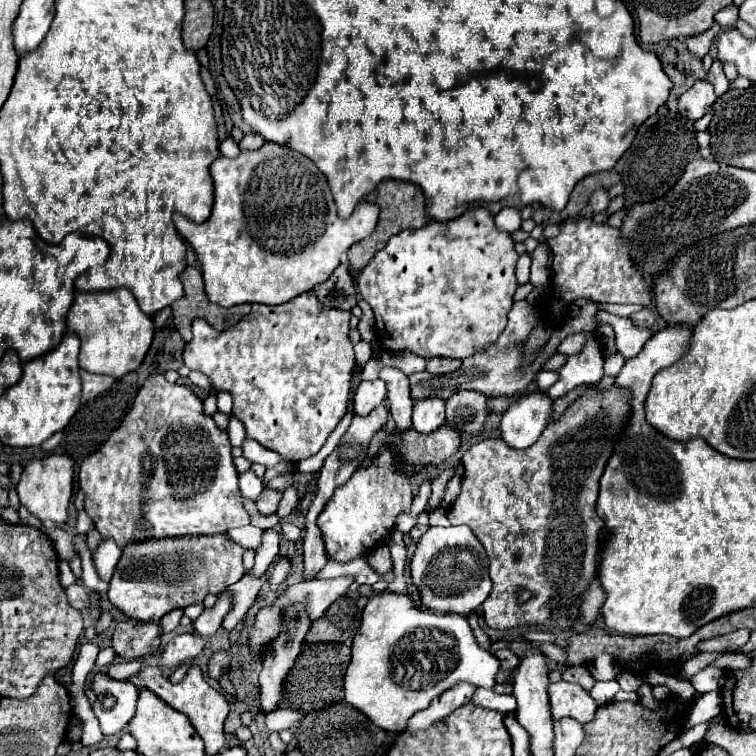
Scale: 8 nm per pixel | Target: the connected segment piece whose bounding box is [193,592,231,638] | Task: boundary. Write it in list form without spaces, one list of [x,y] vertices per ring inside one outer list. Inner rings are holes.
[[[221,594],[217,604],[213,608],[207,608],[195,622],[193,622],[193,630],[195,634],[203,636],[203,638],[209,638],[213,636],[219,628],[221,628],[221,622],[225,618],[225,614],[229,612],[231,608],[231,600],[229,600],[229,594]]]

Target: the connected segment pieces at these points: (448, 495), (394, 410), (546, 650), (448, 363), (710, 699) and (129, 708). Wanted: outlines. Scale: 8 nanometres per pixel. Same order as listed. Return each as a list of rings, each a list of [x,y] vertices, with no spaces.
[[[460,462],[455,476],[449,481],[445,495],[443,497],[443,502],[441,503],[441,506],[443,506],[444,509],[450,508],[451,504],[458,498],[460,492],[461,492],[461,480],[463,478],[464,474],[464,466],[462,462]]]
[[[383,368],[379,372],[379,378],[385,380],[387,384],[387,400],[389,400],[389,410],[393,420],[397,422],[397,432],[403,432],[411,428],[411,408],[413,408],[413,398],[409,394],[409,380],[407,376],[397,370],[397,368]]]
[[[541,642],[541,644],[537,644],[537,646],[541,646],[541,652],[545,654],[545,658],[547,658],[549,662],[555,662],[555,664],[561,666],[561,660],[565,660],[565,654],[563,654],[563,648],[561,648],[561,646],[547,644],[547,642]]]
[[[429,358],[427,360],[427,372],[431,374],[447,374],[447,372],[455,372],[461,366],[461,360],[451,360],[451,358]]]
[[[711,691],[691,702],[687,710],[687,720],[685,720],[685,730],[693,728],[695,724],[707,722],[715,718],[722,711],[722,698],[718,691]]]
[[[97,672],[91,678],[91,688],[95,692],[91,708],[99,720],[101,732],[105,736],[119,734],[135,714],[137,686],[127,680],[115,680],[105,672]]]

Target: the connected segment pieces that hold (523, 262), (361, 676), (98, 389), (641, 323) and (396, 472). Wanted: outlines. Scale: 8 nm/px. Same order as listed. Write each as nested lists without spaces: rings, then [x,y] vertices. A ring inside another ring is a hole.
[[[523,254],[517,262],[517,282],[527,284],[529,282],[529,266],[531,266],[531,256]]]
[[[381,592],[375,594],[363,610],[361,628],[353,638],[353,646],[351,646],[351,662],[345,672],[343,692],[345,692],[345,700],[357,710],[361,710],[375,726],[379,726],[381,730],[401,732],[407,720],[415,712],[425,710],[433,698],[437,698],[439,694],[443,694],[445,690],[453,688],[459,682],[469,682],[481,688],[493,688],[497,670],[499,670],[499,660],[491,652],[479,648],[465,616],[435,614],[417,608],[407,594]]]
[[[81,370],[81,384],[83,384],[83,392],[81,392],[81,402],[89,402],[95,396],[99,396],[101,392],[109,390],[109,386],[113,384],[111,376],[99,376],[99,374],[91,374]]]
[[[643,308],[643,310],[635,312],[635,314],[631,314],[629,318],[631,318],[631,322],[633,322],[635,326],[639,326],[639,328],[651,328],[653,322],[657,320],[657,312],[653,312],[651,308]]]
[[[381,450],[367,466],[359,468],[347,480],[347,484],[333,492],[317,518],[329,558],[337,562],[349,562],[357,556],[363,556],[391,536],[399,514],[411,510],[411,474],[401,470],[397,460],[399,458],[393,450]]]

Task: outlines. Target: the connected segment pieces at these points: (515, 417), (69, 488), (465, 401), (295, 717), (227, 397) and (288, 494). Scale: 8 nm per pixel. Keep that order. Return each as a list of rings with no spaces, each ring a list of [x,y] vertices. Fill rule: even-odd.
[[[533,392],[513,402],[501,418],[501,438],[515,448],[533,446],[553,414],[553,400],[545,392]]]
[[[63,454],[31,460],[23,468],[21,480],[17,484],[17,494],[21,498],[21,504],[41,522],[51,520],[55,524],[63,524],[67,520],[67,506],[73,496],[73,460]]]
[[[459,390],[447,400],[447,424],[459,432],[477,432],[489,416],[487,396]]]
[[[273,710],[265,716],[265,726],[267,730],[285,730],[285,728],[291,728],[293,724],[297,724],[299,720],[303,718],[301,712],[297,710]]]
[[[217,392],[217,410],[223,412],[223,414],[231,414],[231,404],[233,404],[233,398],[229,392]]]
[[[295,486],[287,488],[287,490],[283,492],[283,498],[281,498],[281,502],[279,502],[277,516],[279,516],[279,518],[285,518],[287,514],[291,514],[291,512],[297,508],[297,500],[299,500],[299,496],[297,496],[297,490],[295,490]]]

